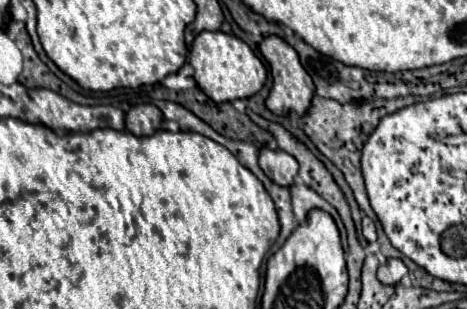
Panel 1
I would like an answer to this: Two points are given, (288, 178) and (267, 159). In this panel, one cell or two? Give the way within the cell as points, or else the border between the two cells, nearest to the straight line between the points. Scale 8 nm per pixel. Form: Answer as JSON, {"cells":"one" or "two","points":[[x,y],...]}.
{"cells":"one","points":[[279,168]]}

